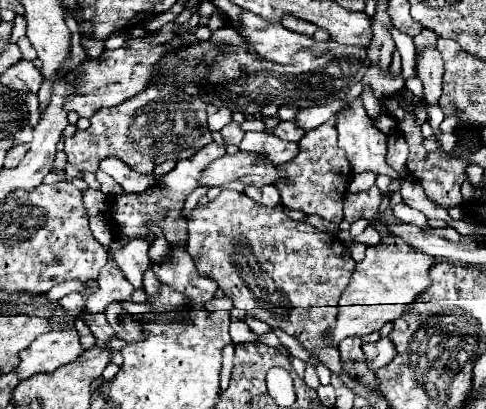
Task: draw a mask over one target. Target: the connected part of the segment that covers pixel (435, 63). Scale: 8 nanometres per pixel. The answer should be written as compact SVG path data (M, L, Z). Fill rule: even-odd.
M422 31L414 37L416 45L416 71L418 79L424 83L424 99L428 103L428 123L438 137L440 123L444 121L444 113L438 105L438 99L442 95L442 75L444 75L444 59L436 47L438 35L434 31Z

